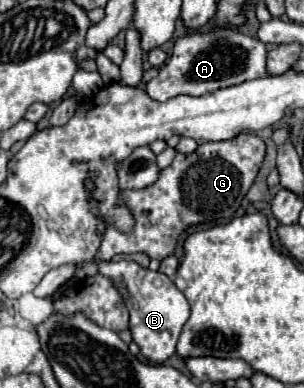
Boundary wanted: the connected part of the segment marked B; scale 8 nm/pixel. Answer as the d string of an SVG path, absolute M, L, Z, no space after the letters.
M98 260L98 270L104 276L110 276L126 298L130 312L130 332L134 342L140 346L142 354L152 362L166 362L176 352L176 342L184 322L190 316L190 304L186 296L174 286L174 282L162 274L152 272L150 268L142 268L136 262L120 260L120 262L104 262Z

